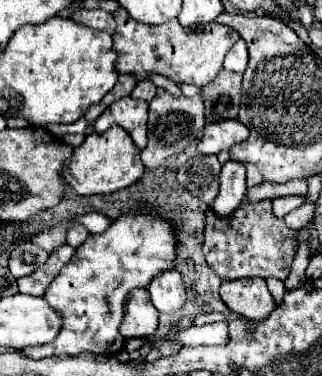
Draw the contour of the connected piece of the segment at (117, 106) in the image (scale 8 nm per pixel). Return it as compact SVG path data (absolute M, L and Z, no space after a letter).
M130 96L110 104L102 116L94 122L96 132L106 132L112 124L122 126L142 150L146 148L146 120L148 120L148 102L134 100Z

